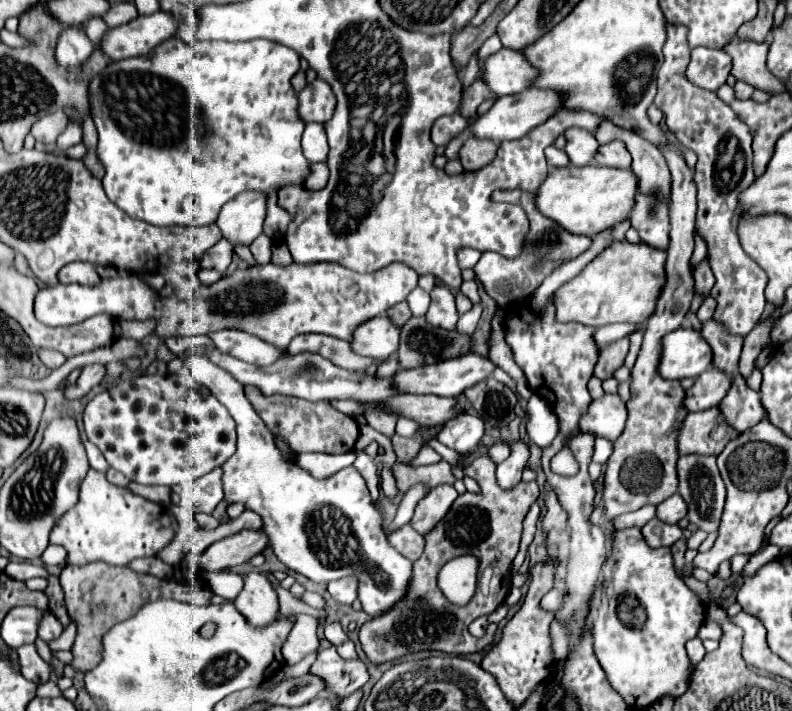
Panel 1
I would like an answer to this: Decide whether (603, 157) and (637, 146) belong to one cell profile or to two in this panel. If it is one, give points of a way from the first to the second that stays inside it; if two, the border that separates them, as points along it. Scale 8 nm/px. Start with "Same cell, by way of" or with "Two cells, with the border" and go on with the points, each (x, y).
Two cells, with the border (601, 145), (608, 144), (608, 142), (611, 142), (612, 140), (623, 140), (625, 142), (626, 148), (628, 149), (629, 155), (631, 155), (631, 169)

